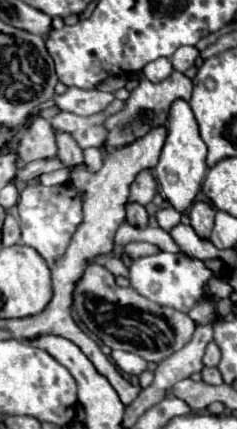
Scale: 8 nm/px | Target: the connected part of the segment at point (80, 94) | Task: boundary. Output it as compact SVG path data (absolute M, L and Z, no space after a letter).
M69 87L63 95L55 95L55 105L61 111L69 111L75 115L93 115L103 111L111 101L113 93L103 93L97 89L79 89L79 87Z

